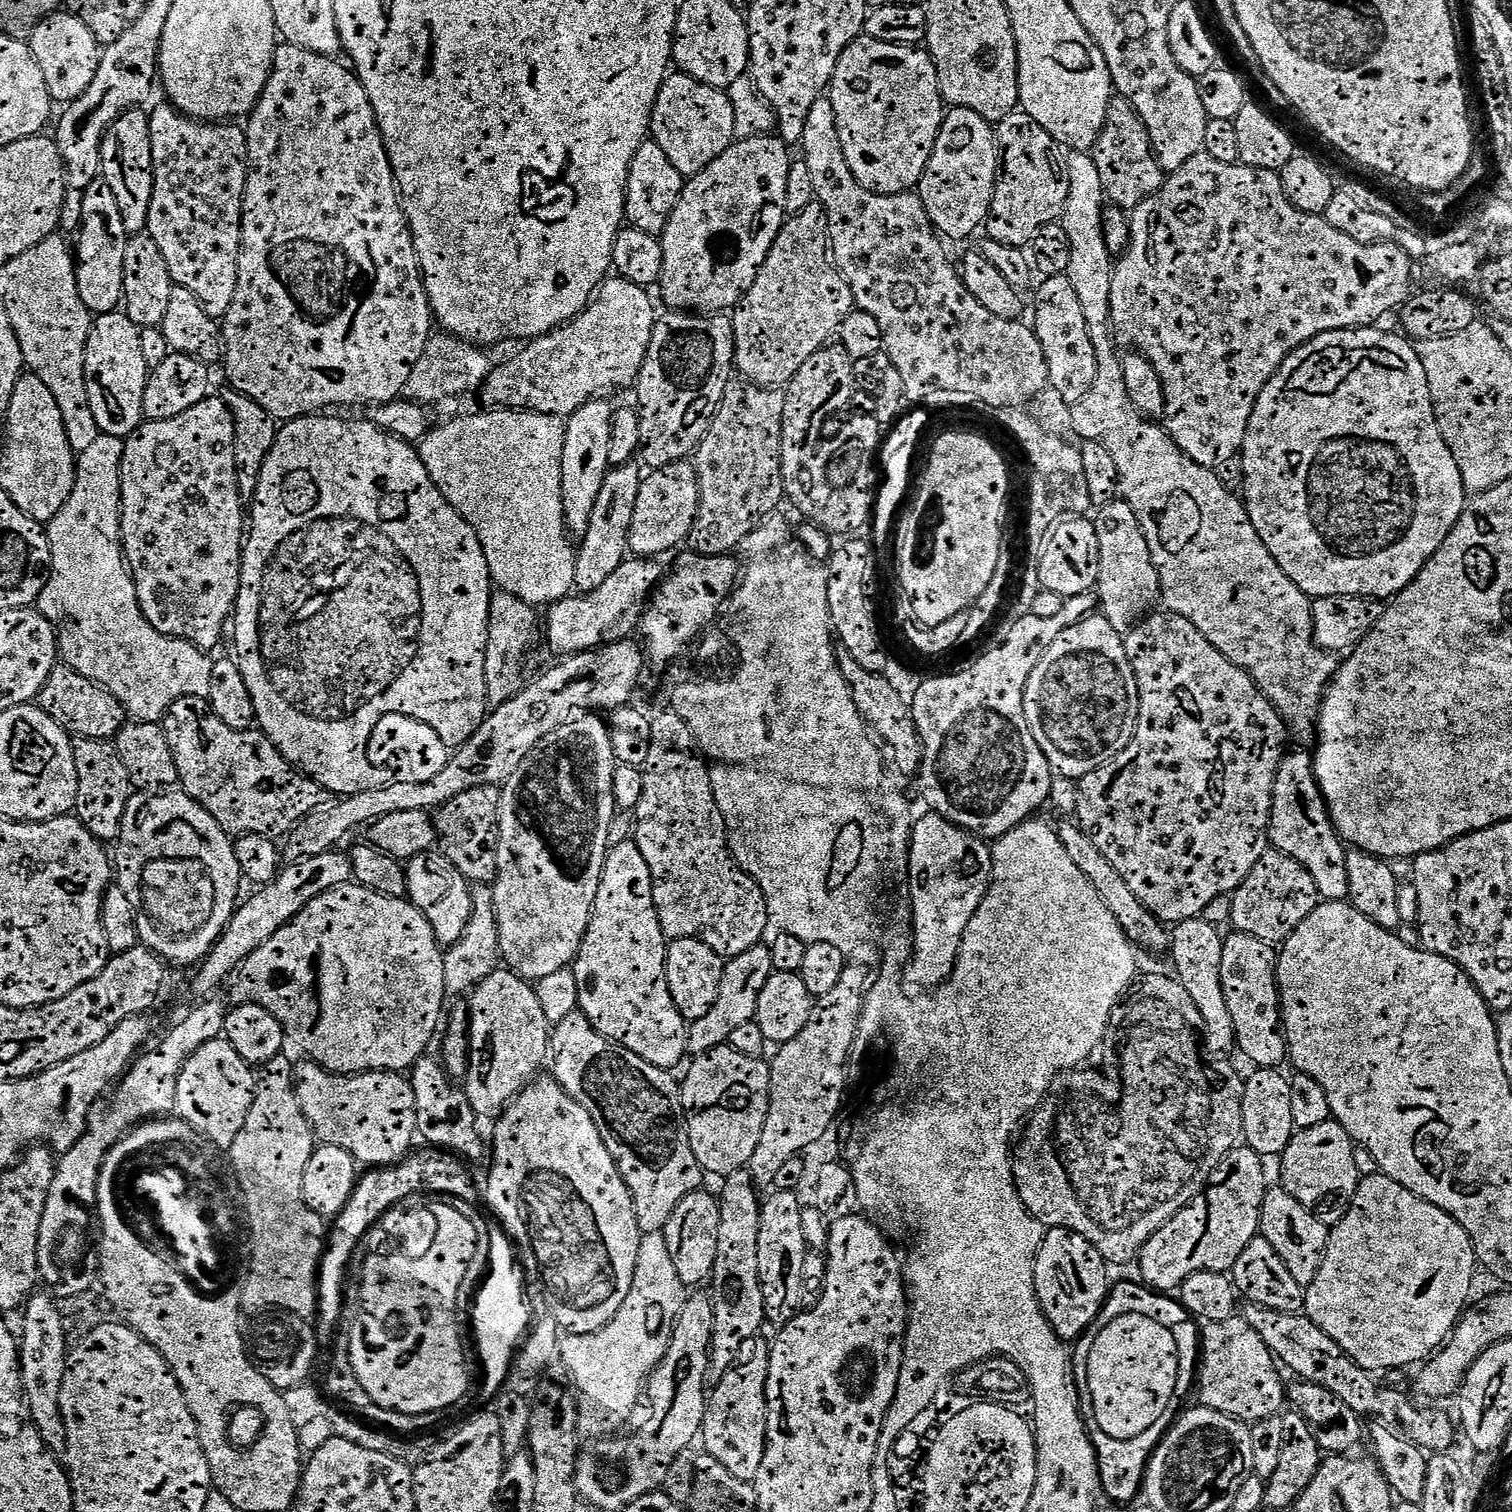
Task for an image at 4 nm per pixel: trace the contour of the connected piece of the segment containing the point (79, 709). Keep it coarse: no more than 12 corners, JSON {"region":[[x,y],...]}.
{"region":[[57,666],[38,707],[73,737],[112,742],[117,696]]}

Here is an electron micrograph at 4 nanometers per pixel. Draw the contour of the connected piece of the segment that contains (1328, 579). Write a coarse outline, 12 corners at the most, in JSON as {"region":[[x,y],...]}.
{"region":[[1289,352],[1242,499],[1310,598],[1388,602],[1466,507],[1420,353]]}

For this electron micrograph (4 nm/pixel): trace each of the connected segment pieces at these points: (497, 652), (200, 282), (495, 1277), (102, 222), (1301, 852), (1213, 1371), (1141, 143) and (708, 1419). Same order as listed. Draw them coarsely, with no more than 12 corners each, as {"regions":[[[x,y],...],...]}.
{"regions":[[[497,591],[490,602],[486,686],[493,705],[525,687],[520,663],[542,624]],[[163,103],[146,232],[222,318],[238,286],[248,137]],[[494,1228],[474,1332],[484,1394],[505,1387],[531,1325],[511,1237]],[[103,178],[86,186],[74,259],[93,314],[124,298],[130,233]],[[1289,751],[1271,847],[1304,865],[1324,902],[1349,899],[1346,845],[1313,757]],[[1243,1317],[1203,1325],[1199,1403],[1246,1424],[1286,1384]],[[1113,98],[1094,159],[1105,197],[1135,210],[1164,186],[1146,126]],[[744,1342],[711,1389],[703,1451],[755,1481],[770,1344]]]}

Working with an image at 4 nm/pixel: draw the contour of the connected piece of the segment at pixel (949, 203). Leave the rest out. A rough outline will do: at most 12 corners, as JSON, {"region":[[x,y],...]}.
{"region":[[949,107],[918,195],[941,237],[992,211],[998,132]]}

